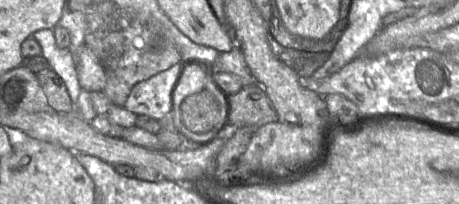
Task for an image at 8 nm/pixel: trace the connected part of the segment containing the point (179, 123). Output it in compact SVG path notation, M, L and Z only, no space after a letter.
M187 65L172 92L173 123L184 136L190 140L187 143L203 143L211 140L221 129L226 115L226 102L223 95L217 89L211 77L207 77L203 70L196 65Z

